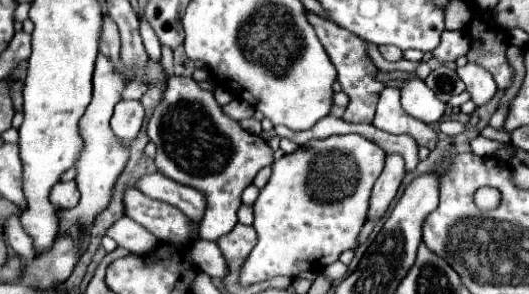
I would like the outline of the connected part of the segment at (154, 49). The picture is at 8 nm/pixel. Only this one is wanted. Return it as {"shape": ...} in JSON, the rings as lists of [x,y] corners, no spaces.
{"shape":[[[141,16],[141,38],[143,38],[143,44],[145,44],[145,50],[147,50],[149,58],[159,62],[161,60],[161,44],[159,44],[153,28],[145,22],[143,16]]]}

